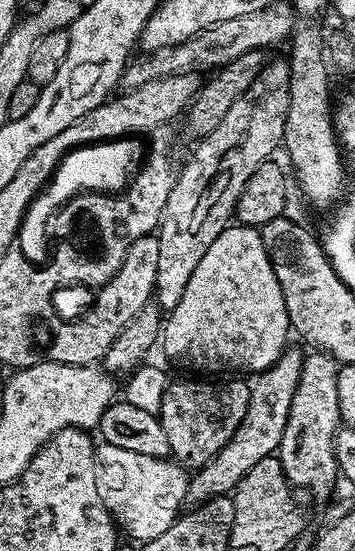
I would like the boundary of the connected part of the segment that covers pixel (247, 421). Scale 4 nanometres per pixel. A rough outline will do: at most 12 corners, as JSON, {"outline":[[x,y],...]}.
{"outline":[[304,354],[250,382],[241,427],[194,470],[186,500],[230,494],[285,435]]}

